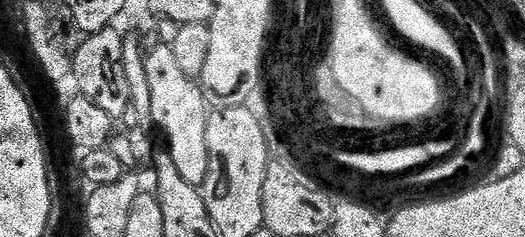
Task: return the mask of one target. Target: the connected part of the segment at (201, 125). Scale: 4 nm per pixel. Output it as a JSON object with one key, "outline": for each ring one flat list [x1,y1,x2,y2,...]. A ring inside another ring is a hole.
{"outline":[[157,45,145,56,148,84,151,87,151,110,156,130,165,134,171,161,175,161,179,173,191,185,201,187,209,176,209,154,207,153,207,117,210,106,205,101,205,92,197,79,187,77,177,63,172,46]]}

